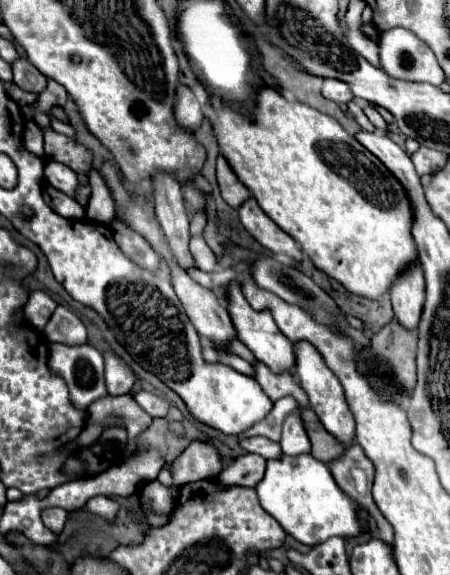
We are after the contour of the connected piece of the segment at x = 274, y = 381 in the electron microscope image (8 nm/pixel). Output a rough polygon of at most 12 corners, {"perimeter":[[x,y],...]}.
{"perimeter":[[254,361],[254,379],[276,401],[294,395],[300,407],[310,407],[308,397],[292,371],[272,373]]}

